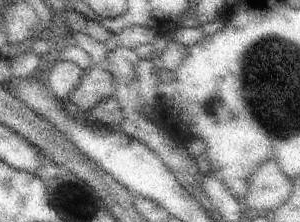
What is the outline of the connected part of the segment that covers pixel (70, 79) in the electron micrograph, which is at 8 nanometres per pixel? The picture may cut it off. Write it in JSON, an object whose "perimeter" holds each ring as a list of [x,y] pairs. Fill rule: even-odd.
{"perimeter":[[[52,60],[50,68],[48,68],[48,84],[52,88],[52,92],[66,100],[74,88],[80,84],[84,76],[84,70],[78,68],[74,62],[64,62],[64,60]]]}

